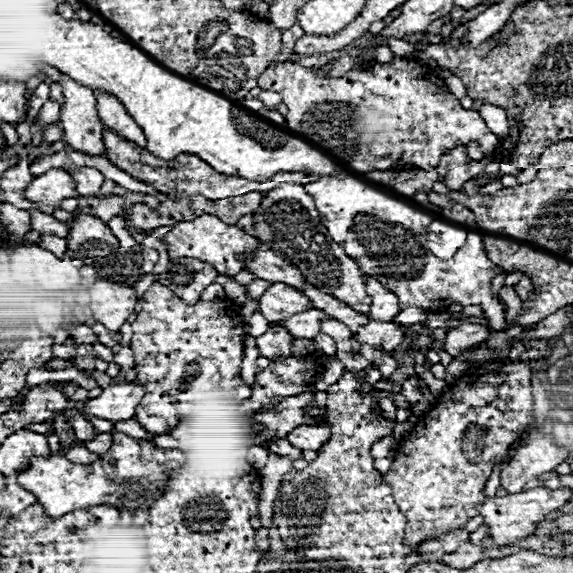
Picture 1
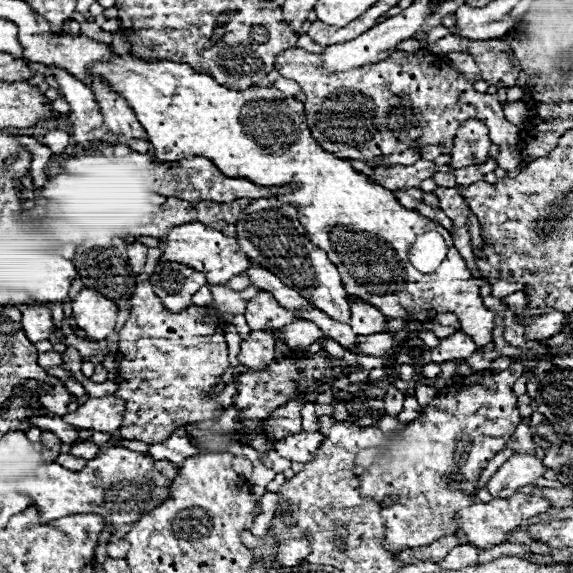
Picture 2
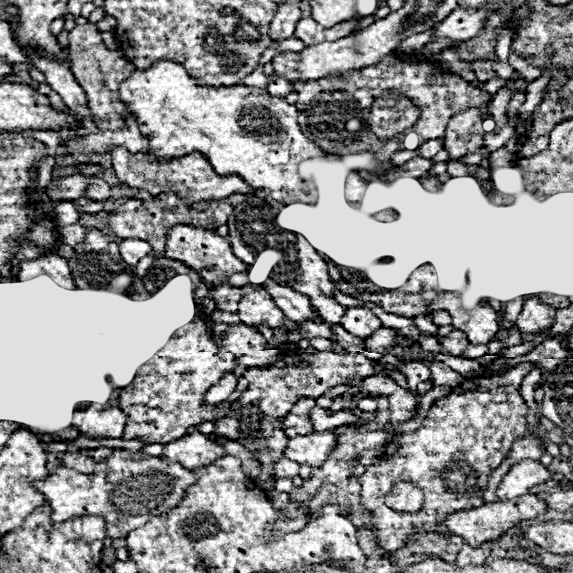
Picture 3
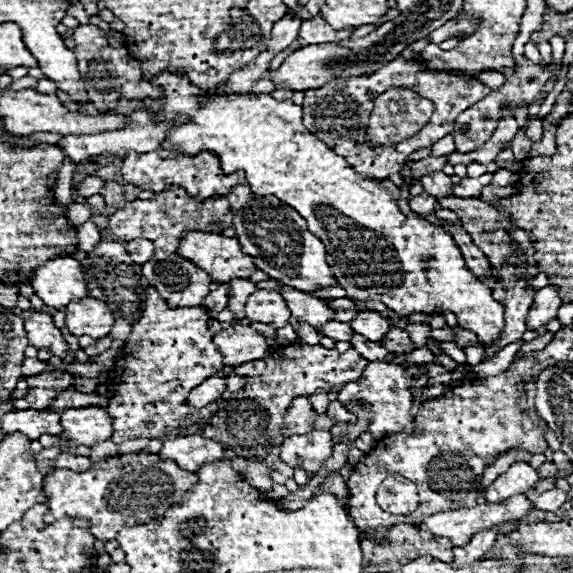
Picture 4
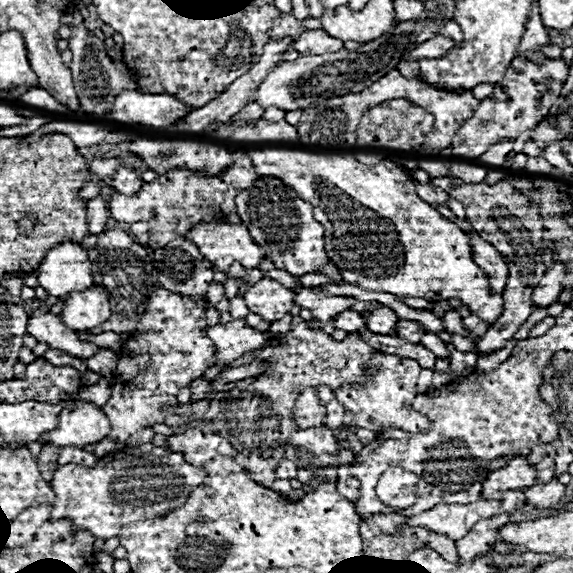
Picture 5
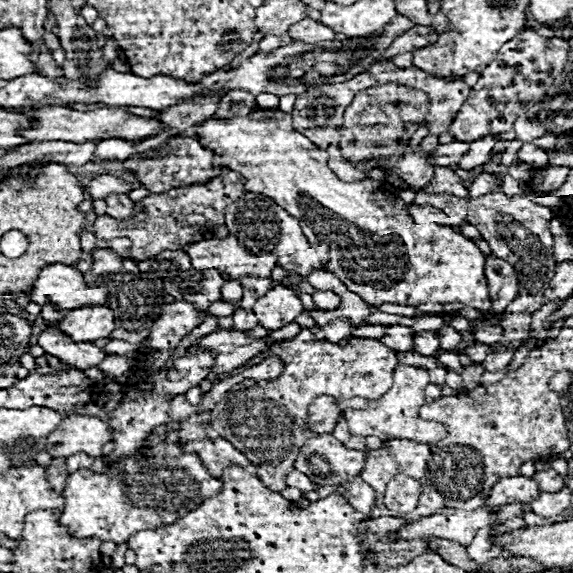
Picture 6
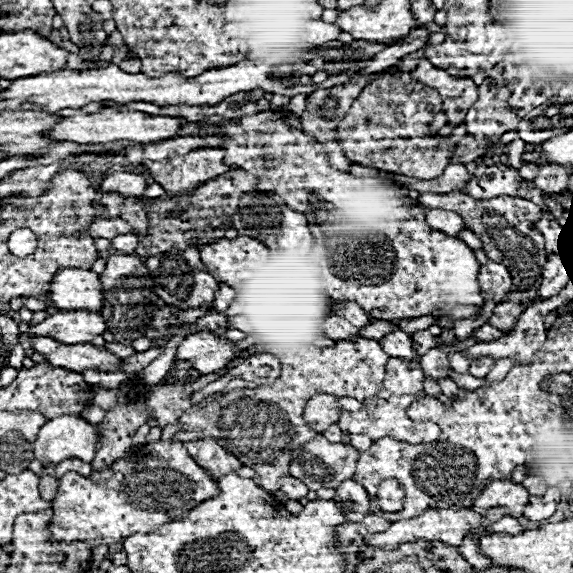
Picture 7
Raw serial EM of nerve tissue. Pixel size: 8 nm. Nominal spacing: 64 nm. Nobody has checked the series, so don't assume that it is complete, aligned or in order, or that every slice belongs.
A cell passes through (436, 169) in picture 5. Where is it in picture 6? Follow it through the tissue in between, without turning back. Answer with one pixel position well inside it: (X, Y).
(377, 126)

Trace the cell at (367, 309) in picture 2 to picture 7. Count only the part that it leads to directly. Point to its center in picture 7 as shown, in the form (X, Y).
(399, 344)

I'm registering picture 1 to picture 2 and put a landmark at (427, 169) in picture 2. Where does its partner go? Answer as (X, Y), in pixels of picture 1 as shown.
(429, 181)

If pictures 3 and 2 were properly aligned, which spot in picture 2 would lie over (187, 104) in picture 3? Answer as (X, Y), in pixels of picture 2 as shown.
(194, 105)

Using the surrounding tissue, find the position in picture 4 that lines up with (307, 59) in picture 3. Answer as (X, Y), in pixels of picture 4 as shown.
(314, 60)

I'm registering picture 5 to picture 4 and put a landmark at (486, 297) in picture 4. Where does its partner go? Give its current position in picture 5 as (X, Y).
(488, 285)

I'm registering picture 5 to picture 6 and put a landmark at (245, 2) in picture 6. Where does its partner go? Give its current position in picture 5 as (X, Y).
(252, 14)

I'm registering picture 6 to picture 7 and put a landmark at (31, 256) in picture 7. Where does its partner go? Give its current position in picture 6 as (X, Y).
(22, 257)

